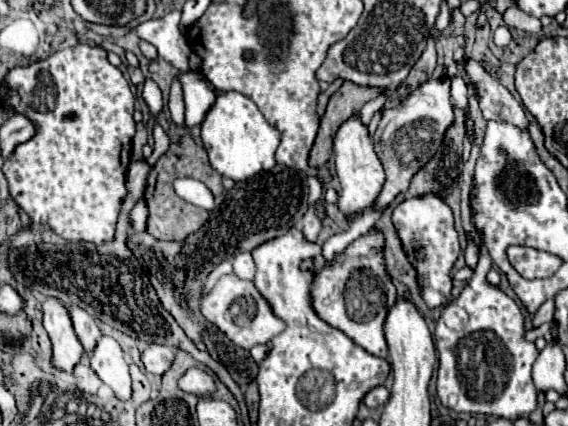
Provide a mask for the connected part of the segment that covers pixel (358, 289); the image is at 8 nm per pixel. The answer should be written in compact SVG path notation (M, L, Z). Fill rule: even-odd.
M380 232L366 234L354 240L344 254L338 256L334 266L324 266L312 286L312 304L322 320L330 326L342 330L366 352L386 358L388 348L384 340L384 318L392 304L396 302L396 288L386 276L386 266L382 260L384 238Z

